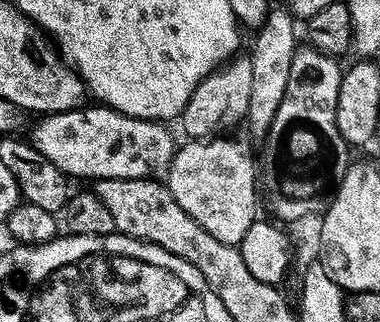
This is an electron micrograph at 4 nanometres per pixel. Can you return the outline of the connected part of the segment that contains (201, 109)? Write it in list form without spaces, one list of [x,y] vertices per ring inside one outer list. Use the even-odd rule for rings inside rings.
[[[239,56],[223,63],[219,68],[207,74],[190,96],[186,108],[180,113],[179,125],[184,125],[189,139],[213,139],[227,135],[236,125],[248,117],[250,108],[250,88],[252,87],[252,59]]]

